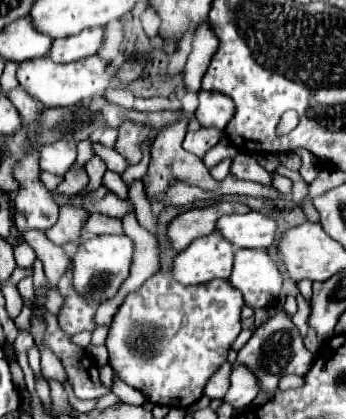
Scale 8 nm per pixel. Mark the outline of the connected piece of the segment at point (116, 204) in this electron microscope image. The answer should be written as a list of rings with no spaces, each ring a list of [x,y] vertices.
[[[100,187],[98,191],[90,193],[88,197],[84,199],[72,199],[72,197],[58,197],[58,205],[64,205],[64,203],[78,203],[82,205],[86,211],[90,213],[104,213],[108,217],[118,217],[122,219],[127,213],[134,211],[132,202],[114,195],[112,191],[108,191],[106,187]]]

